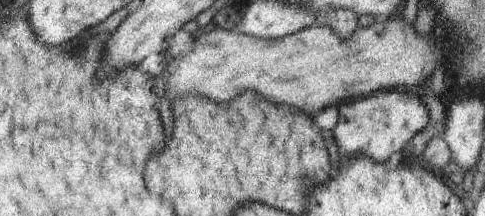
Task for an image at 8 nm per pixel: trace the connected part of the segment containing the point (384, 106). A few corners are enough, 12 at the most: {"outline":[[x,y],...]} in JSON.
{"outline":[[398,89],[339,103],[332,136],[344,157],[380,164],[430,122]]}

